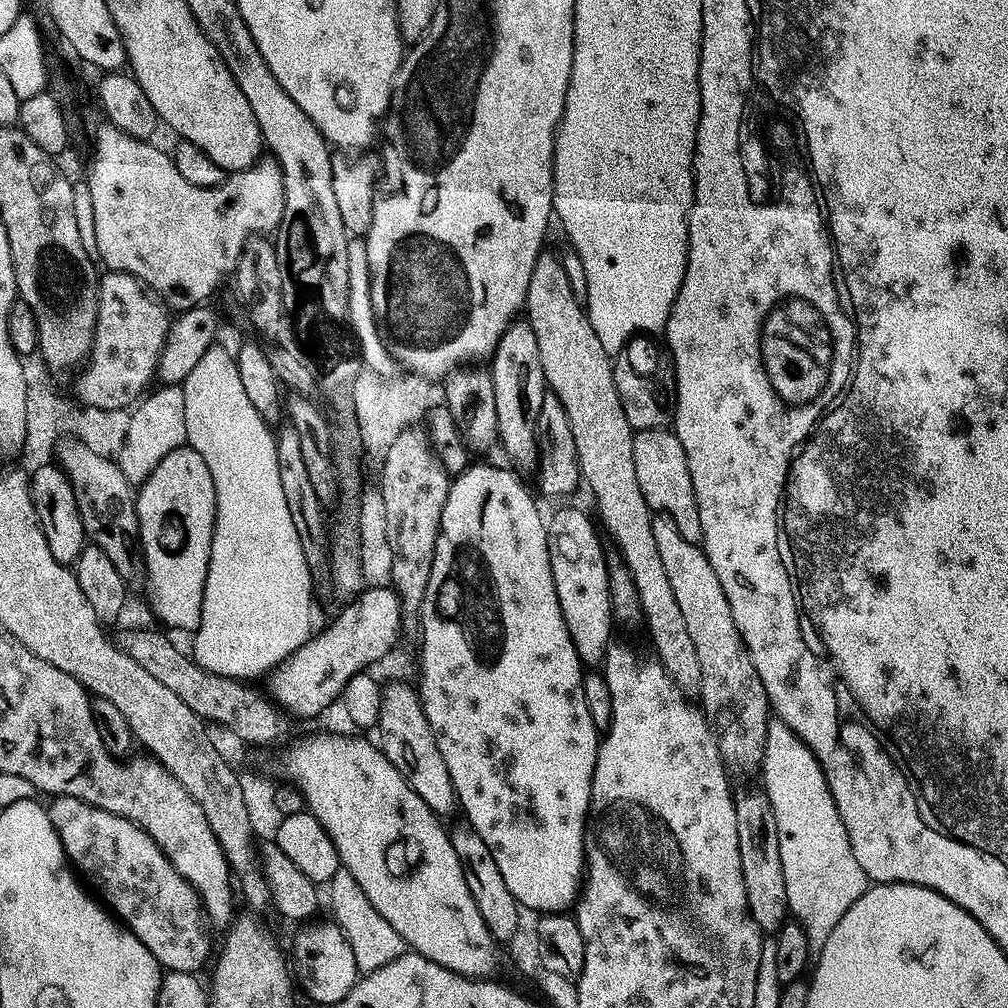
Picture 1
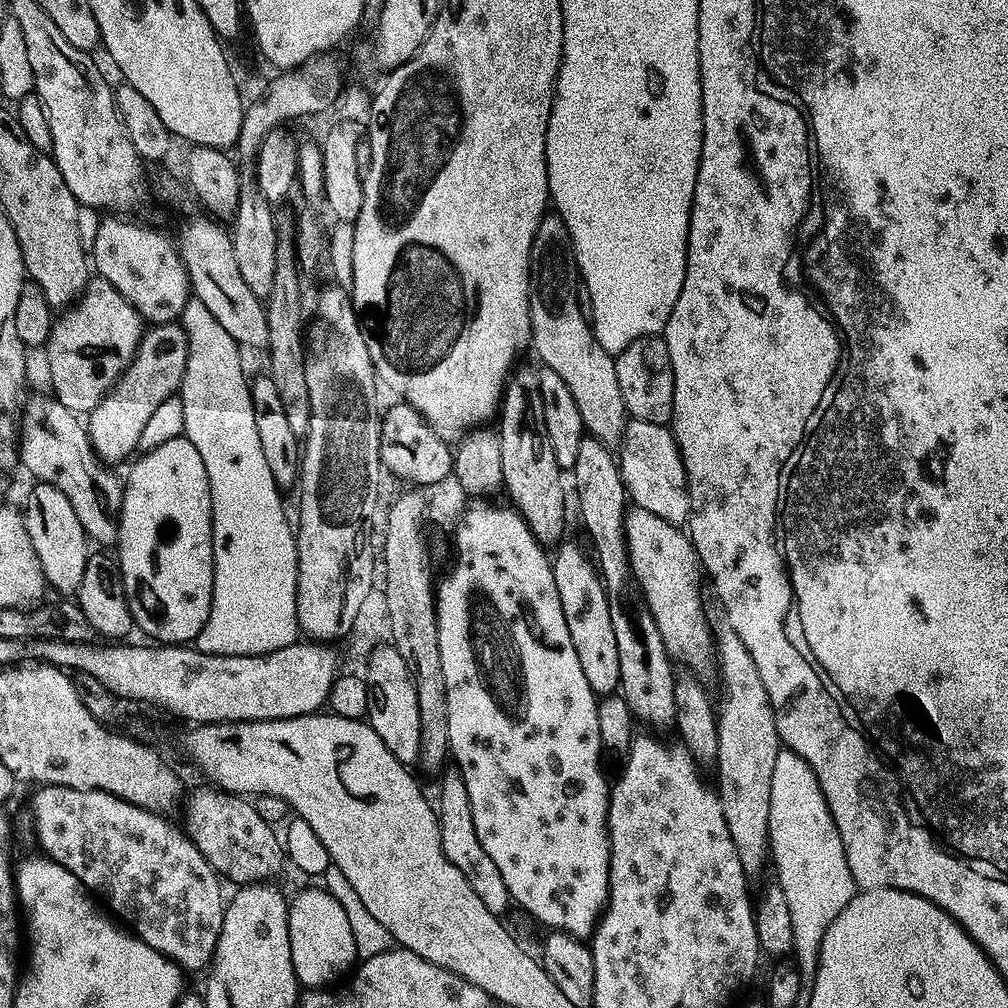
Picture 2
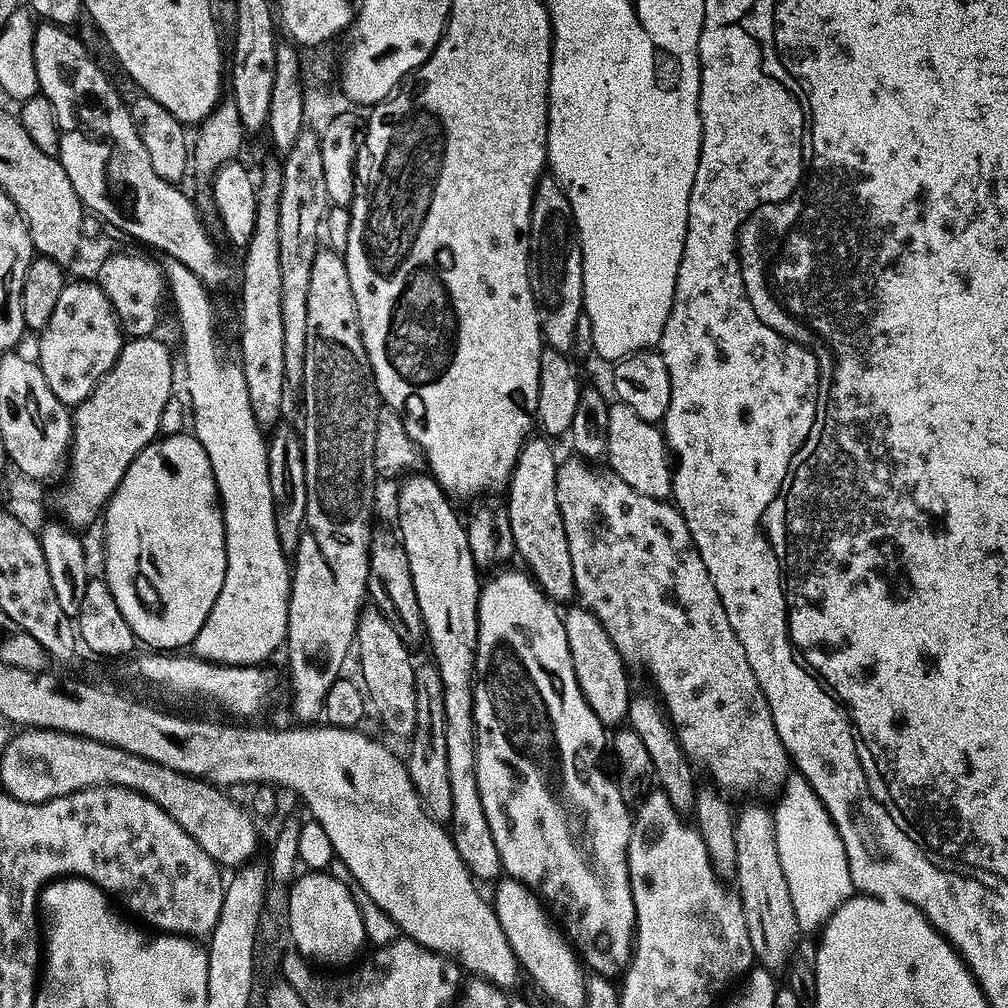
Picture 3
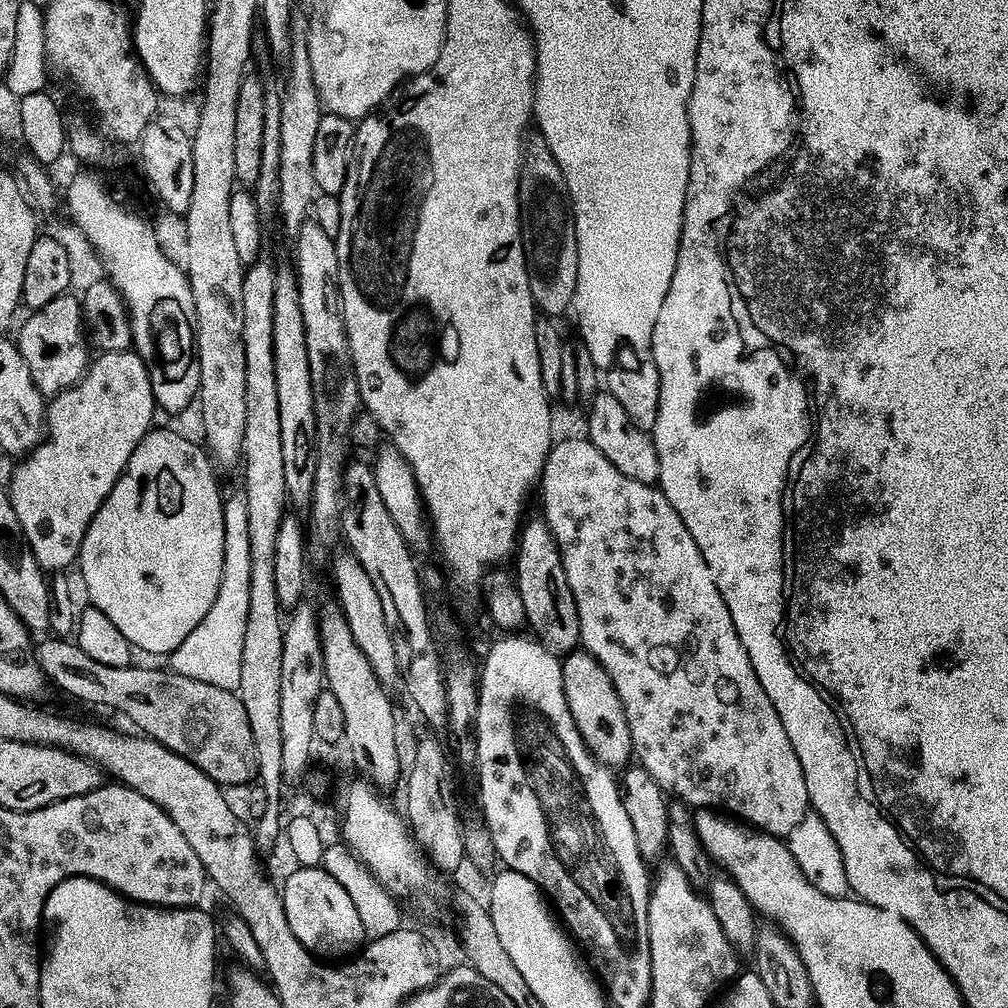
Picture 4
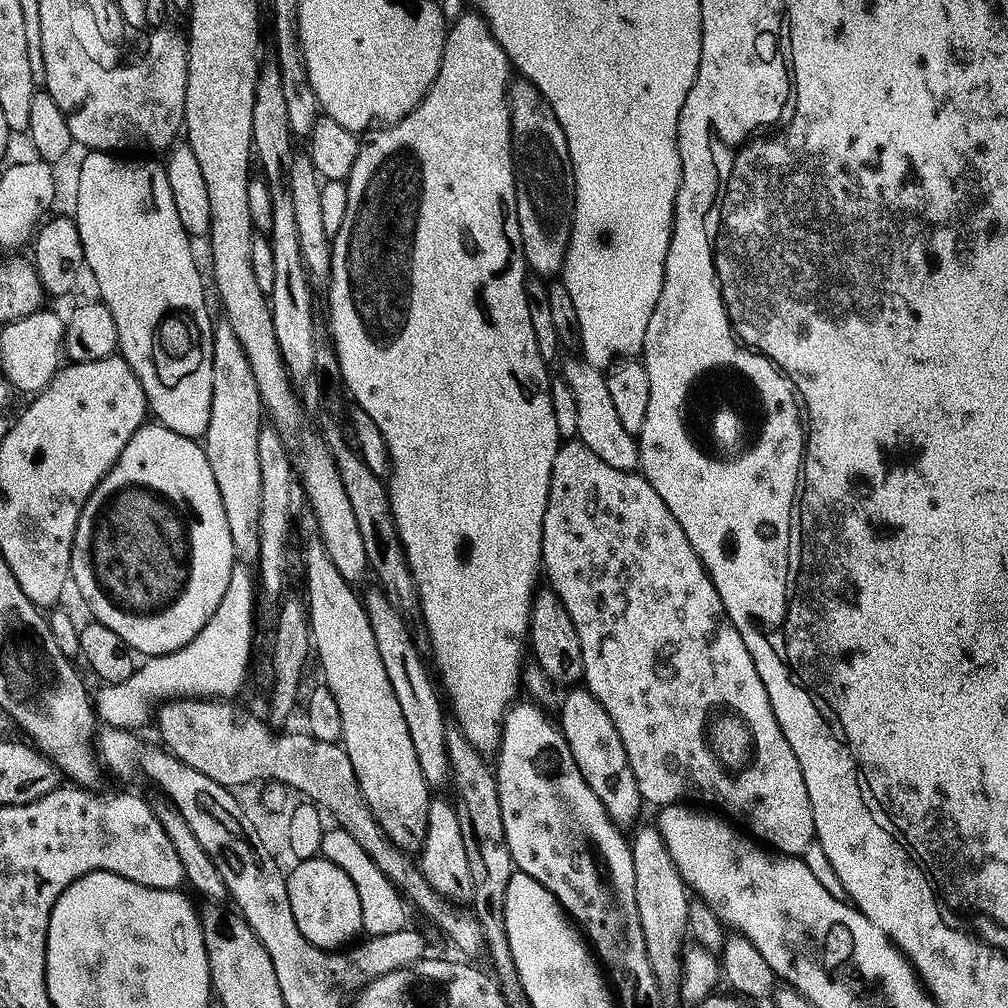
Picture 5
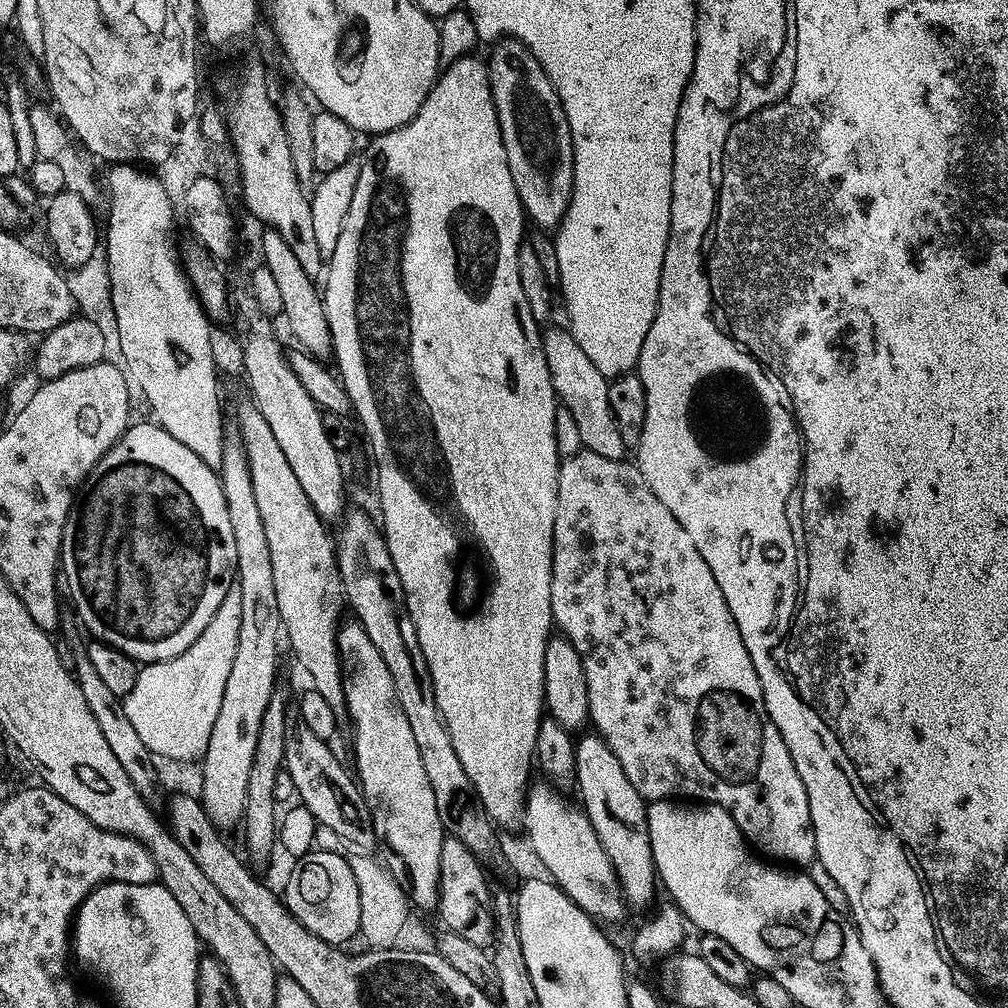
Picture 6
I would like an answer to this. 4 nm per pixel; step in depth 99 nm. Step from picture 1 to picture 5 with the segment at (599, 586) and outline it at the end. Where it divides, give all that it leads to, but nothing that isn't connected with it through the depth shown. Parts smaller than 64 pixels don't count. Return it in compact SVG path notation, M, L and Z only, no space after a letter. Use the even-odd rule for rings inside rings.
M576 686L565 691L558 709L558 728L564 732L564 740L568 743L567 755L578 766L578 770L586 778L590 790L598 794L606 814L621 830L628 830L641 819L640 791L634 782L634 774L630 770L630 762L626 758L626 750L622 746L622 738L618 738L618 730L614 730L614 722L606 714L604 707L594 698L587 687Z

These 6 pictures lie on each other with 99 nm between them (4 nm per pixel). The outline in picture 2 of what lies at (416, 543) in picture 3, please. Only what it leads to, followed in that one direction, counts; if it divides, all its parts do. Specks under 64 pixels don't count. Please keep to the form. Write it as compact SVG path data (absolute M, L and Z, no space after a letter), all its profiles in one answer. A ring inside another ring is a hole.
M452 766L443 773L440 782L438 819L442 850L450 863L458 866L458 870L462 870L466 882L470 882L470 890L474 890L474 894L482 898L486 910L490 910L498 917L503 917L508 904L510 905L506 882L502 882L502 873L498 871L498 866L494 866L490 854L486 854L486 849L482 847L482 842L478 842L478 830L474 830L474 810L470 810L470 794L466 790L464 776L458 767Z

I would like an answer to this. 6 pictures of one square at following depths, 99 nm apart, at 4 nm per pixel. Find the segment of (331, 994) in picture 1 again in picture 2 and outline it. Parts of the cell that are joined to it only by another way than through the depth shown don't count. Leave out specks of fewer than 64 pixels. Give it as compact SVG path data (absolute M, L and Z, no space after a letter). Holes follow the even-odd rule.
M317 886L304 888L296 897L292 896L288 910L290 958L297 981L308 990L320 990L325 986L335 985L332 983L344 971L347 973L358 960L354 930L350 928L350 918L346 918L346 910L342 910L342 902L330 895L327 888Z

